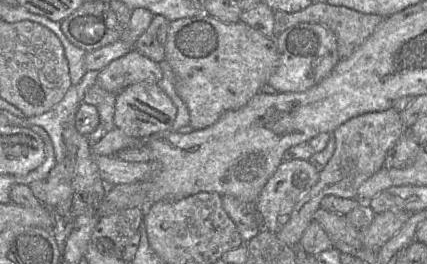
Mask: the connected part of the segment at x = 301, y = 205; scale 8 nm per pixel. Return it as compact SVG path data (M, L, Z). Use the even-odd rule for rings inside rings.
M393 107L353 117L336 128L331 133L335 141L335 151L332 157L319 172L317 183L296 203L288 221L276 233L277 237L289 247L296 248L325 196L357 198L361 184L384 167L387 152L405 131L406 127L402 122L400 112Z

